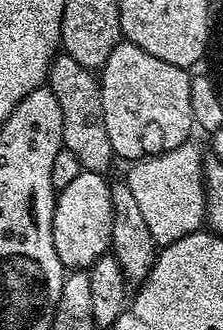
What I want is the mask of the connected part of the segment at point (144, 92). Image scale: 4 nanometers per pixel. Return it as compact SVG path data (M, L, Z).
M120 40L109 52L101 71L101 108L105 112L105 132L109 132L109 144L120 159L152 158L184 145L193 131L193 103L189 100L192 75L149 56L145 48Z

